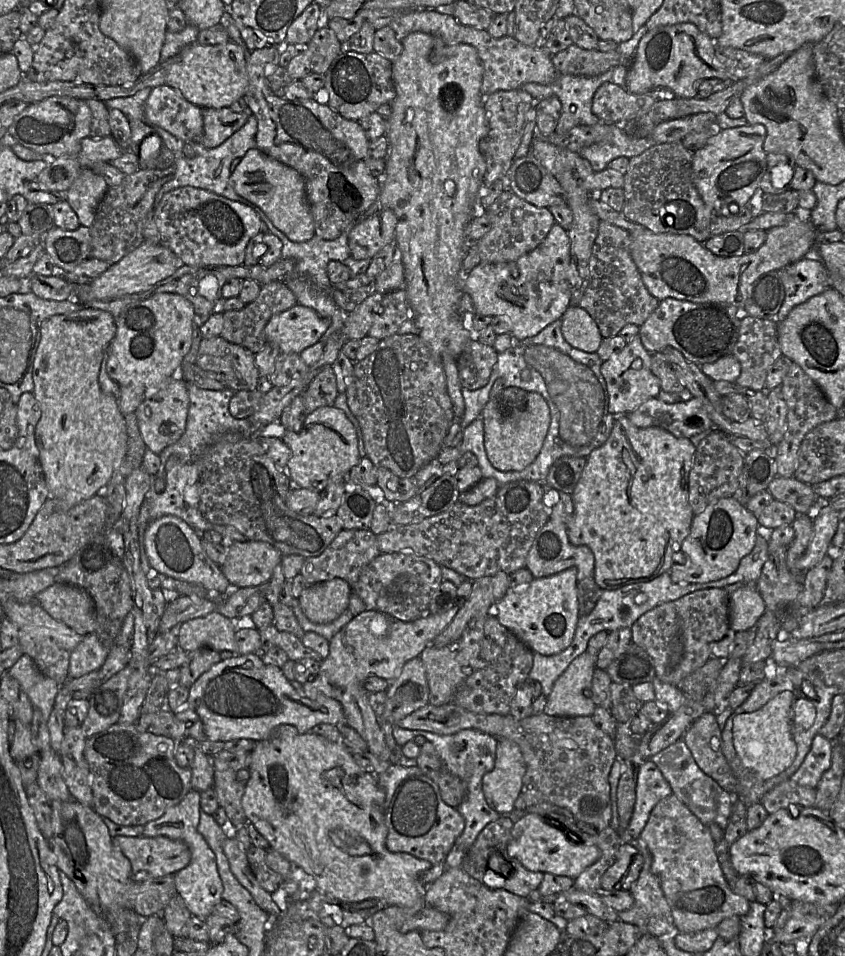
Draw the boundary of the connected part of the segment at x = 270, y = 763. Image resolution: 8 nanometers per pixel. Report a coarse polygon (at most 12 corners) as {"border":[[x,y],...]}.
{"border":[[280,725],[242,797],[270,848],[342,903],[445,929],[387,849],[385,791],[343,741]]}

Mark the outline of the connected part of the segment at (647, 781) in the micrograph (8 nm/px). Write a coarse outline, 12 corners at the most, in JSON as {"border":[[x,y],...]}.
{"border":[[650,759],[638,767],[622,842],[638,839],[655,804],[672,794]]}

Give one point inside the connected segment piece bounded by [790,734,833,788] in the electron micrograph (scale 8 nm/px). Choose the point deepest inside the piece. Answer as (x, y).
(819, 758)

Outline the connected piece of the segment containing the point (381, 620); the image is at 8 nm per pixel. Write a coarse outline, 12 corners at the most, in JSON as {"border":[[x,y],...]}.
{"border":[[454,606],[403,622],[376,610],[354,616],[329,641],[309,699],[340,702],[368,751],[390,761],[364,681],[394,680],[451,623]]}

